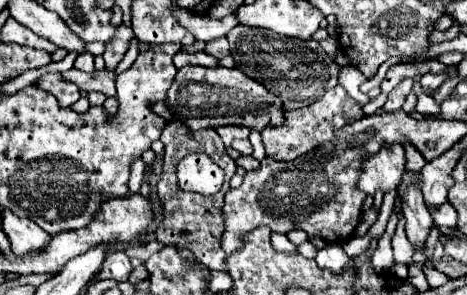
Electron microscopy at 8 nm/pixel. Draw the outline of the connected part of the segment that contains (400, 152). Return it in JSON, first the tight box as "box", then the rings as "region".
{"box":[358,145,404,195],"region":[[[384,145],[376,157],[368,157],[364,161],[364,169],[360,169],[358,189],[368,195],[374,195],[378,189],[388,191],[396,189],[404,173],[404,147],[402,145]]]}

